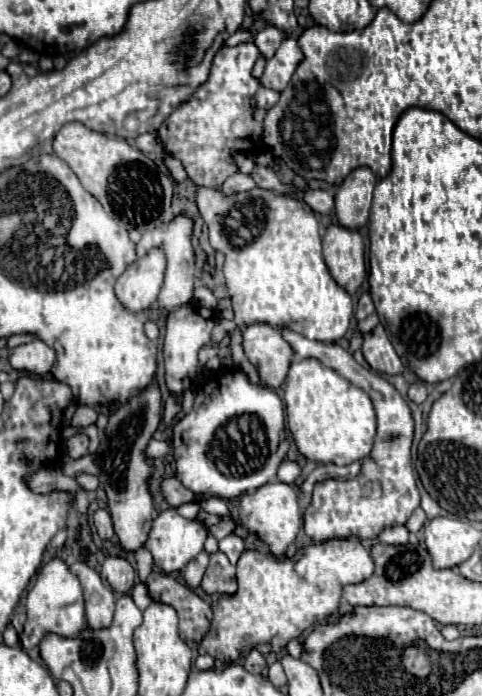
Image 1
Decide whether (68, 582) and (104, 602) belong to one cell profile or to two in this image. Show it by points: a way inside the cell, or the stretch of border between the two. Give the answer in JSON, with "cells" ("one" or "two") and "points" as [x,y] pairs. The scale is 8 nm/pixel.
{"cells":"two","points":[[69,564],[70,569],[73,570],[73,572],[78,576],[78,579],[82,584],[82,591],[85,599],[86,627]]}

